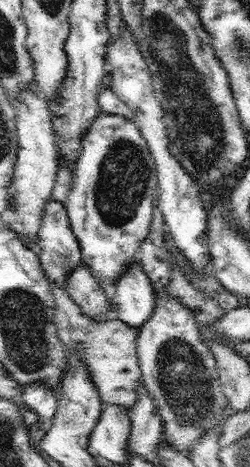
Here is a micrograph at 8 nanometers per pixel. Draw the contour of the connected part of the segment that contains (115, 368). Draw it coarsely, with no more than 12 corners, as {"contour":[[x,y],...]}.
{"contour":[[50,280],[66,352],[81,353],[104,405],[132,411],[139,329],[83,315]]}

